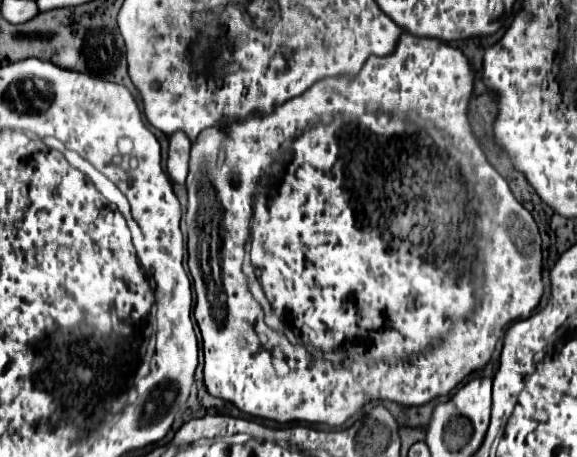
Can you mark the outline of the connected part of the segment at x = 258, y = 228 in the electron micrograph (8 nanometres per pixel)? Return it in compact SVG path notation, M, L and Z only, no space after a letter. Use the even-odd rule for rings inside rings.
M403 32L401 42L397 44L397 50L393 52L393 56L387 56L387 58L369 56L369 60L365 62L365 68L361 68L357 78L347 80L343 76L343 78L319 80L305 94L291 98L289 102L277 106L273 110L273 114L269 114L269 116L259 116L259 118L253 116L249 120L237 122L229 128L229 132L209 128L197 138L197 142L191 148L191 162L189 162L189 176L187 176L189 202L187 202L185 222L187 222L187 252L189 252L187 264L189 264L189 272L193 276L193 286L195 286L197 296L193 316L199 324L199 330L203 336L205 386L207 386L209 394L233 402L241 412L247 412L247 414L259 416L259 418L277 420L281 424L303 420L303 422L319 422L319 424L327 424L327 426L341 426L349 416L357 414L363 408L363 404L369 400L393 400L403 406L421 406L437 396L449 394L469 372L483 368L491 360L491 354L497 344L497 336L501 338L511 322L531 316L531 312L535 310L535 306L539 304L539 300L543 296L539 230L537 230L533 216L518 200L515 200L509 183L497 171L495 172L495 166L489 163L477 138L473 138L473 134L471 134L471 126L467 120L467 104L469 104L471 92L473 92L473 72L461 50L451 48L449 44L435 40L435 38L421 38L421 36ZM395 90L399 90L397 100L395 100ZM411 110L415 110L415 122L409 122L405 118L407 112L411 112ZM289 142L291 142L291 162L287 162L287 164L281 162L281 158L283 158L283 154L281 154L279 162L273 168L271 164L275 162L277 150L281 148L281 144L289 144ZM249 210L253 212L253 220L251 220L253 254L251 254L251 258L253 258L255 274L257 274L259 282L263 284L263 290L265 290L271 306L275 302L275 312L289 326L299 330L299 336L305 344L311 344L311 346L319 348L321 352L331 352L331 350L337 350L345 340L351 340L355 344L365 346L365 350L369 350L371 364L355 362L347 354L339 362L339 366L319 357L311 362L311 368L303 364L303 366L295 368L293 372L289 372L289 376L277 376L273 372L272 359L277 355L277 349L268 346L268 326L264 321L264 311L251 294L249 280L241 270L245 244L249 242ZM473 242L477 245L474 246L477 254L474 252L471 257L471 267L465 272L465 248L469 248L469 244L473 244ZM451 326L455 326L455 338L449 336ZM240 338L246 340L245 347L239 346L238 339Z

